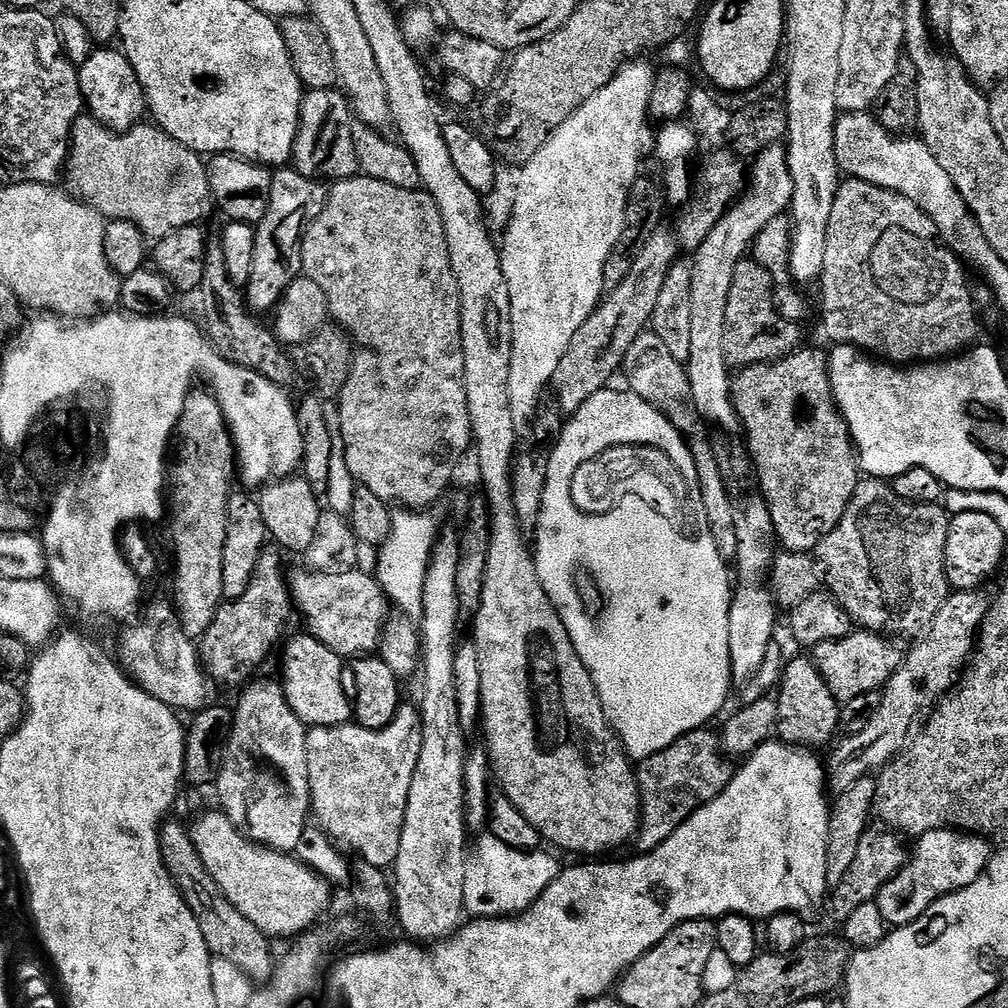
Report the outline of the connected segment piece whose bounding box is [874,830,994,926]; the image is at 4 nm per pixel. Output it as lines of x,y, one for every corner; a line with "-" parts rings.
959,830
927,832
915,844
916,849
911,849
907,864
882,886
874,901
882,910
884,923
889,926
912,924
935,900
970,886
970,882
987,870
994,855
993,845
985,837

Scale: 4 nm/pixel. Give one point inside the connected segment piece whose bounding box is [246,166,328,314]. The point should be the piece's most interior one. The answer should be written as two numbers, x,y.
296,200

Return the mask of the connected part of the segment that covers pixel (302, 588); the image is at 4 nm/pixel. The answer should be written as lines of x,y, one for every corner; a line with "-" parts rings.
361,570
350,572
291,573
290,591
295,611
304,615
307,631
341,658
359,658
375,653
383,638
384,624
390,615
390,601
375,575

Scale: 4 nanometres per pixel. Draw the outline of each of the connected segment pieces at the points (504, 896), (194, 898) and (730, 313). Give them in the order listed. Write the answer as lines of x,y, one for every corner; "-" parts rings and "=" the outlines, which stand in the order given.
481,833
478,842
473,843
468,861
464,867
463,906
465,913
473,919
503,919
505,916
520,915
539,898
546,888
560,876
562,864
556,857
543,849
529,852
514,850
495,835
=
169,819
160,826
160,849
166,870
170,878
175,882
176,888
182,894
186,906
194,914
198,922
198,930
202,930
202,938
206,938
206,946
209,953
215,958
226,958
226,962
232,962
238,966
253,982
263,982
272,976
274,967
274,955
269,937
265,936
254,922
250,922
218,890
218,882
210,878
210,872
202,866
198,858
198,850
194,846
189,829
184,828
178,821
=
752,258
738,262
734,282
730,286
730,302
726,302
726,338
724,357
733,369
752,364
771,364
801,347
801,325
792,323
779,312
774,299
774,276

